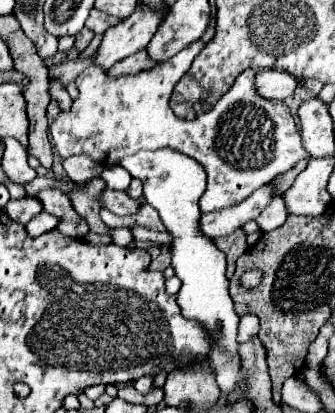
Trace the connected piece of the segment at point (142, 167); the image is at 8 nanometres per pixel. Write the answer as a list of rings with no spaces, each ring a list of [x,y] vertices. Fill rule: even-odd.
[[[172,149],[138,151],[134,155],[120,159],[118,165],[144,183],[146,203],[150,203],[160,213],[168,233],[174,235],[172,267],[176,269],[176,275],[182,279],[178,303],[188,319],[194,319],[202,323],[204,329],[208,329],[208,335],[214,341],[214,347],[210,351],[210,363],[216,373],[220,391],[226,397],[242,381],[240,355],[236,343],[238,315],[228,295],[228,279],[224,277],[226,271],[224,253],[220,253],[220,249],[212,243],[212,239],[200,235],[198,231],[198,219],[200,219],[198,199],[206,189],[206,173],[202,165],[198,165],[198,161],[192,161],[190,157],[184,157],[182,153],[176,153]]]

